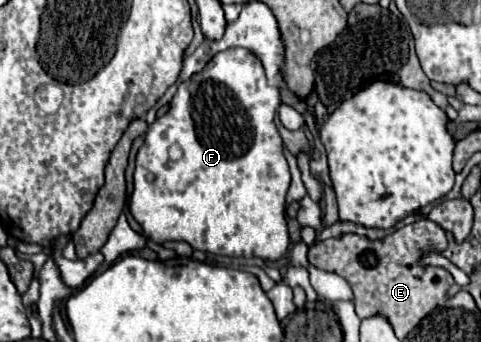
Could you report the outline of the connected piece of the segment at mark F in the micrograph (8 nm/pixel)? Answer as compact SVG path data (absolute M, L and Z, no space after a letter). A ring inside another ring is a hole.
M229 48L215 54L203 72L189 82L181 82L169 110L157 118L145 142L137 152L135 182L131 194L131 214L143 228L143 234L157 242L183 240L195 250L221 256L257 256L277 262L289 248L285 222L285 194L291 174L283 156L283 140L273 124L275 110L281 102L279 88L267 84L263 64L247 48ZM177 144L183 150L179 160L169 158L169 148Z

